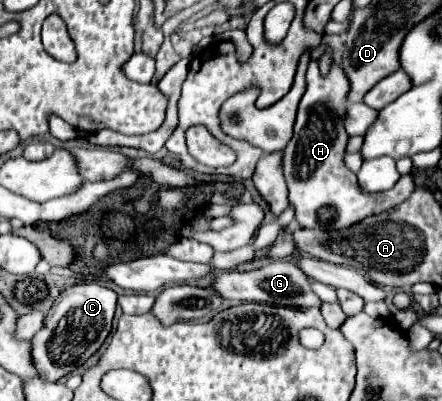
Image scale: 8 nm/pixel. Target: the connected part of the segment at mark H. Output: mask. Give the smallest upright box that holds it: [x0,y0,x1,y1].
[283,60,415,230]

